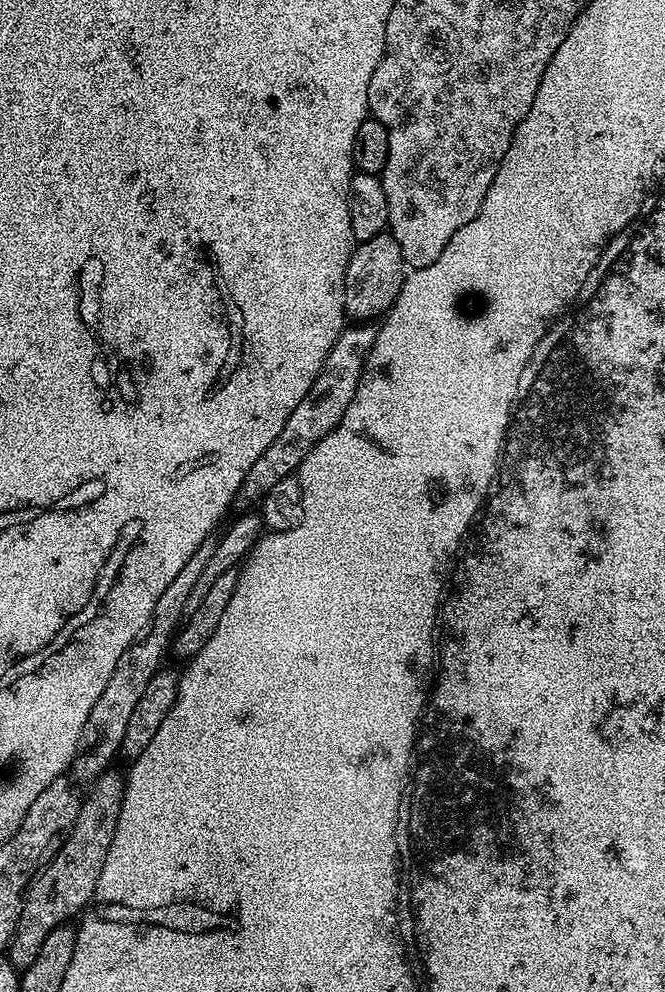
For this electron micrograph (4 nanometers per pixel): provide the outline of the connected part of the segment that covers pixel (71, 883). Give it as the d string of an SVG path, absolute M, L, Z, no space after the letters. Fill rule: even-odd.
M109 770L91 781L89 788L92 789L83 793L78 818L63 837L64 845L60 849L57 847L56 857L54 852L51 859L32 877L24 894L18 926L6 949L9 962L17 970L28 968L30 962L38 958L42 942L46 942L46 934L50 934L50 930L54 930L59 924L69 923L73 919L72 915L75 917L93 903L98 878L102 878L102 866L106 866L106 854L110 854L110 842L114 842L114 834L118 830L125 779L123 771Z

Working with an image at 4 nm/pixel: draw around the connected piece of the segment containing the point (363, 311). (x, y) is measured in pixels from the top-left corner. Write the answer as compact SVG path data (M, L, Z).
M385 230L374 238L359 241L353 247L352 257L346 266L345 313L356 322L372 322L383 317L398 298L405 275L406 265L402 258L402 250L391 232Z

